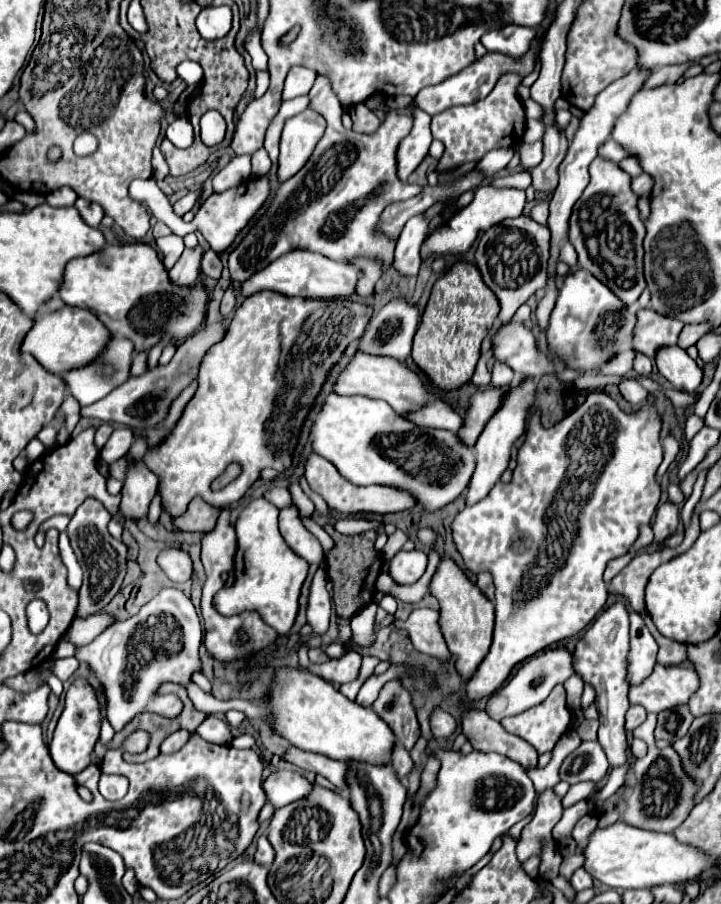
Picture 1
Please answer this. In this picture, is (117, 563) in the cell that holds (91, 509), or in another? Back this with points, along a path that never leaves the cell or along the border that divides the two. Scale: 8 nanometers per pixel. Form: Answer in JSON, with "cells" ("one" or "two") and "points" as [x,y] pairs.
{"cells":"one","points":[[92,529]]}

